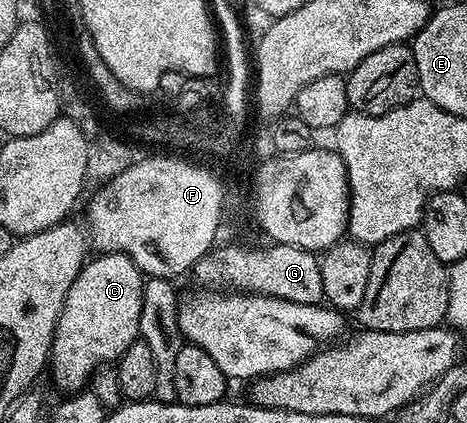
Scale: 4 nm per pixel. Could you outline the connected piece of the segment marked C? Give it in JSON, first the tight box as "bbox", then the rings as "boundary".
{"bbox":[50,253,145,394],"boundary":[[[100,253],[78,271],[54,331],[50,354],[52,381],[65,394],[83,390],[100,365],[115,363],[140,337],[145,274],[124,253]]]}

